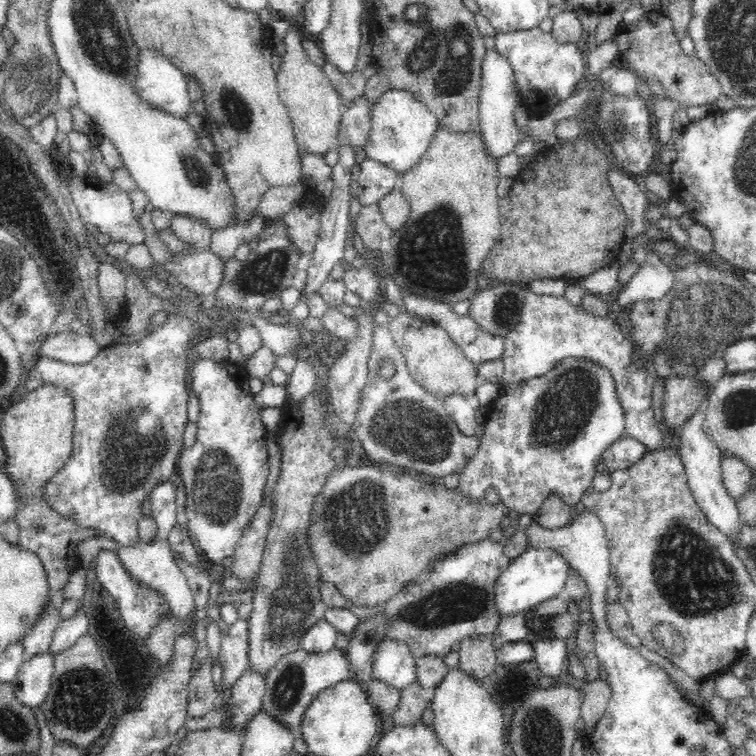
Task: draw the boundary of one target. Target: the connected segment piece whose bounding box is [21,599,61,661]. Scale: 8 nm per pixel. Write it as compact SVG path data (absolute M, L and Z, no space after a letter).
M48 600L44 612L40 614L36 625L24 636L21 641L24 647L24 660L30 660L34 658L36 654L42 654L47 652L61 618L59 616L59 610L51 600Z

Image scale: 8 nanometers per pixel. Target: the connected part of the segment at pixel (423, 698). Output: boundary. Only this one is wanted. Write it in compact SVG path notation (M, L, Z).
M417 681L406 685L400 691L399 704L392 714L396 726L416 726L424 714L426 704L430 702L430 692L421 688Z

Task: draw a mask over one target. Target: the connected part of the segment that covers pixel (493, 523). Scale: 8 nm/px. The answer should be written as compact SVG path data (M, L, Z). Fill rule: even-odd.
M341 465L328 474L324 486L313 500L307 531L308 549L311 549L324 581L335 585L340 594L356 606L373 607L398 594L442 556L461 546L484 540L500 527L508 513L509 508L503 501L490 504L484 498L480 501L467 500L459 487L447 489L436 477L426 479L407 470L386 466L380 470L379 466L372 465Z

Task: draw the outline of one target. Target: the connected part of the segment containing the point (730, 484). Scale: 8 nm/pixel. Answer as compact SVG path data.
M721 455L721 475L728 495L738 500L752 482L753 471L742 459L734 455Z

